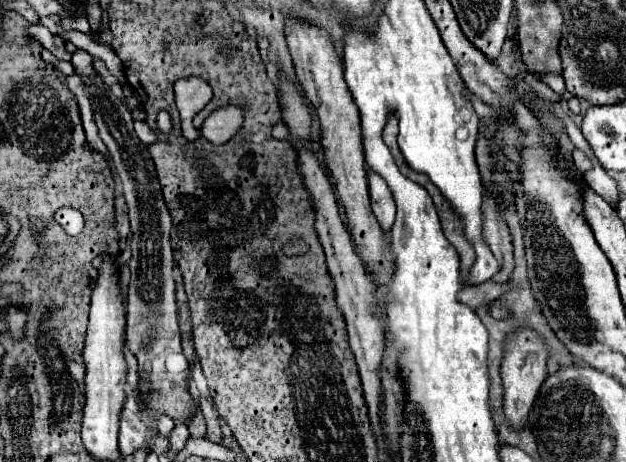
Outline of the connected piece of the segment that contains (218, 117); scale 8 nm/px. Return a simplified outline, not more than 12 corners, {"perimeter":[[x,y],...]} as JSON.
{"perimeter":[[237,106],[212,112],[201,131],[207,140],[230,140],[243,124]]}

